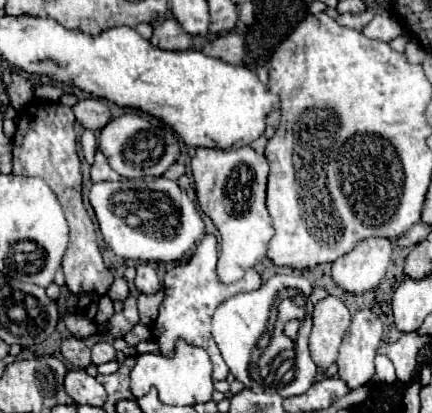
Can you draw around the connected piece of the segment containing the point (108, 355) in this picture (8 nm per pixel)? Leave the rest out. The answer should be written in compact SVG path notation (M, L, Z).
M97 342L93 348L91 348L91 360L93 364L103 364L103 362L111 362L115 360L115 348L111 346L111 342Z

